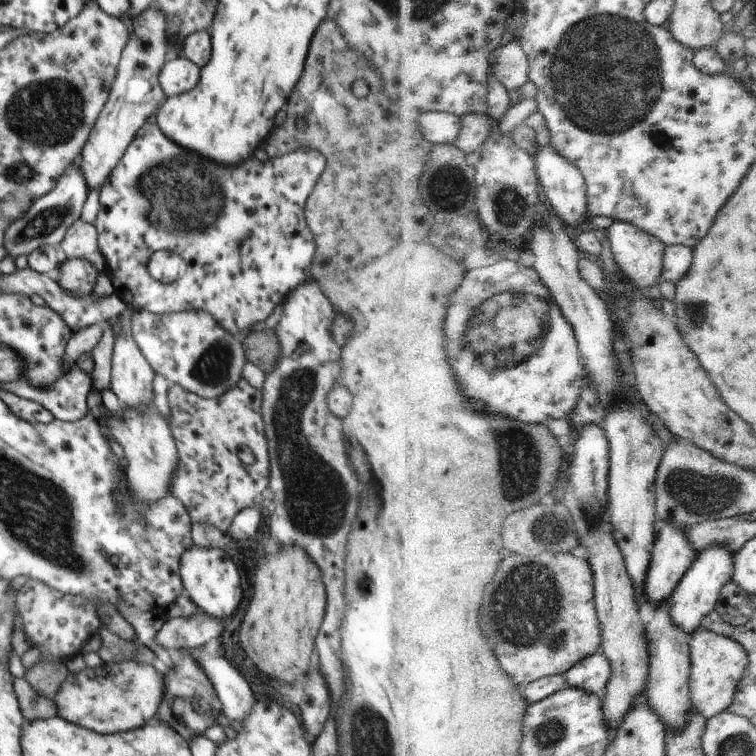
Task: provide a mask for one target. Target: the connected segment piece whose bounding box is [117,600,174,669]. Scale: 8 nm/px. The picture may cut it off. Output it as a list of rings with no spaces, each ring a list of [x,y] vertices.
[[[118,600],[117,609],[121,616],[134,627],[136,639],[156,654],[159,666],[163,669],[171,669],[174,663],[168,651],[156,640],[163,625],[172,621],[168,616],[167,608],[154,606],[150,610],[142,611],[135,606],[126,604],[124,600]]]

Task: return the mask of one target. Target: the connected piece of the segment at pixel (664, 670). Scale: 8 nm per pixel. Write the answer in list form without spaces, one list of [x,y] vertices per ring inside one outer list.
[[[664,603],[663,608],[656,612],[656,618],[647,626],[647,635],[651,649],[651,673],[647,684],[649,705],[665,722],[668,729],[676,733],[684,731],[693,719],[693,698],[691,691],[691,672],[693,662],[691,657],[691,640],[693,634],[688,634],[670,614],[671,605]]]

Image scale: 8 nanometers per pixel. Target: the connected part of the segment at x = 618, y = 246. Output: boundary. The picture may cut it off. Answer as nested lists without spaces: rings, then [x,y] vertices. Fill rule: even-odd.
[[[615,221],[608,230],[608,237],[612,244],[612,251],[617,264],[628,275],[628,278],[642,290],[654,288],[660,284],[665,271],[667,244],[656,235],[650,234],[634,223]]]

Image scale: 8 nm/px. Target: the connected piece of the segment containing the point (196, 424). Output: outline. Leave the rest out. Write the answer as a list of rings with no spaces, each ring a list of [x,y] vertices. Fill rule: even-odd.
[[[244,378],[221,397],[213,399],[203,399],[180,385],[170,385],[169,427],[179,461],[169,494],[185,504],[192,525],[206,521],[226,534],[233,518],[241,510],[256,507],[262,501],[262,491],[269,486],[271,455],[266,445],[261,398],[261,391],[252,387]],[[243,446],[254,453],[252,464],[245,465],[240,460],[239,450]]]

